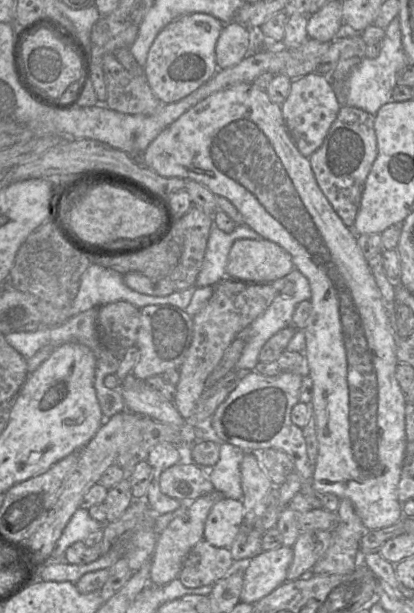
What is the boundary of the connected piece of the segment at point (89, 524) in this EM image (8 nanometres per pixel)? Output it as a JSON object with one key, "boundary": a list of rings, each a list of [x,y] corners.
{"boundary":[[[78,508],[63,530],[49,559],[62,559],[72,544],[84,541],[90,533],[103,530],[107,522],[99,522],[91,518],[87,509]]]}

